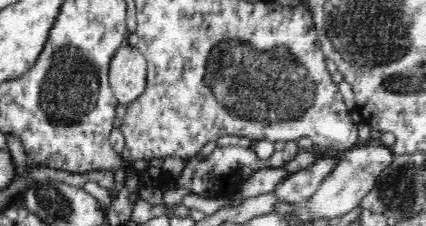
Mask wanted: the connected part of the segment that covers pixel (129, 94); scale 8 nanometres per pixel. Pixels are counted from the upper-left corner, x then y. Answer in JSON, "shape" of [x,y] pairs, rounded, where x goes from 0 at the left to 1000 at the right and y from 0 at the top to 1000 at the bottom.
{"shape":[[[291,195],[272,221],[254,301],[254,354],[275,460],[300,473],[343,389],[345,265],[322,217]]]}

